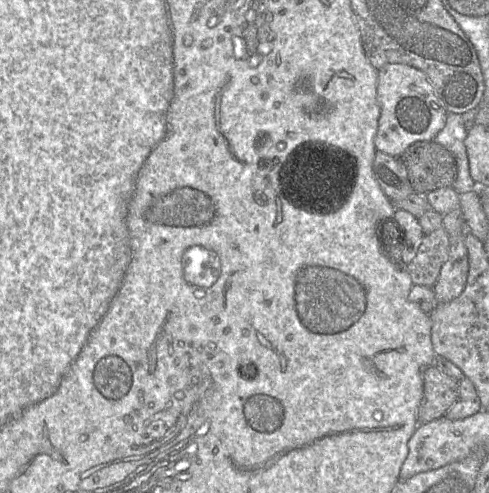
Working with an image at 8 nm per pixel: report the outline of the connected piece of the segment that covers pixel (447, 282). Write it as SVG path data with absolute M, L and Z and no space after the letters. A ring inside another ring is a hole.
M461 233L457 239L450 241L448 258L442 265L439 277L432 287L436 305L454 300L465 287L469 261L464 237L465 233Z

